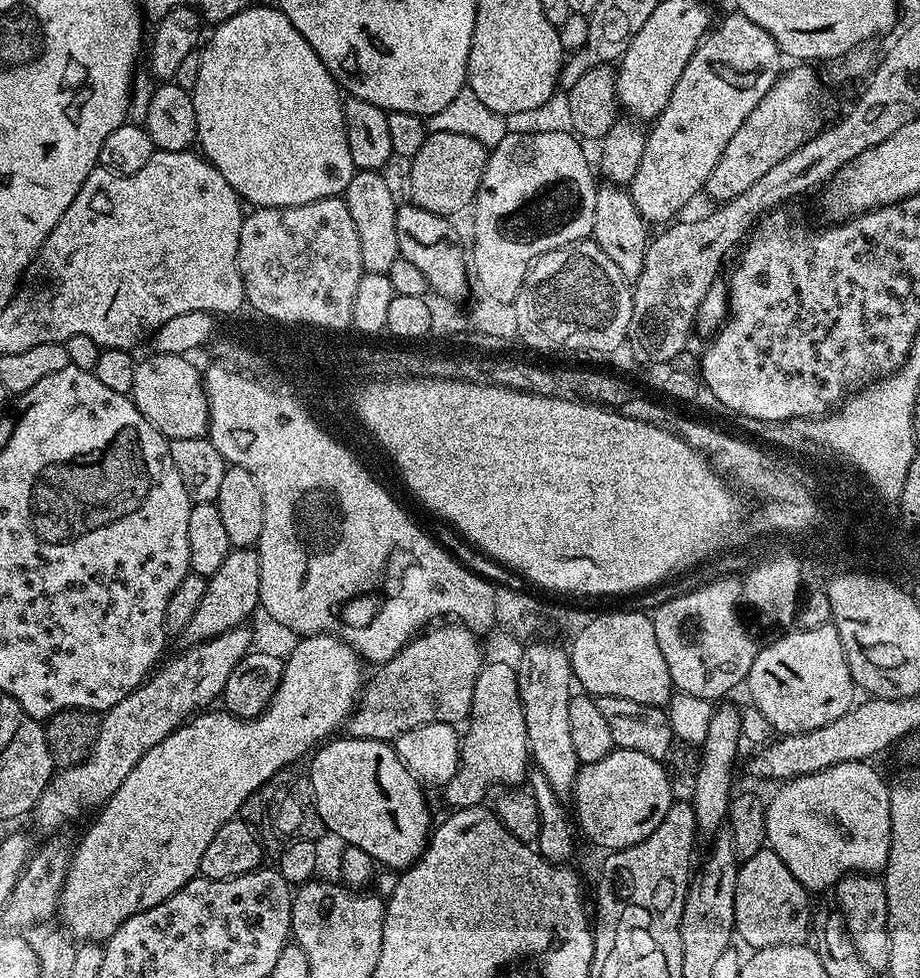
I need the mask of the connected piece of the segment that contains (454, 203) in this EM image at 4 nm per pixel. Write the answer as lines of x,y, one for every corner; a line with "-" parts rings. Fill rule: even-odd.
429,132
426,142
422,142
422,150
418,150
418,154
410,160
412,169
408,172
408,192
412,195
409,196
411,203
430,214
449,218
455,217
455,212
462,211
464,207
465,211
475,201
480,179
486,170
488,153
489,149
484,148
482,142
463,134

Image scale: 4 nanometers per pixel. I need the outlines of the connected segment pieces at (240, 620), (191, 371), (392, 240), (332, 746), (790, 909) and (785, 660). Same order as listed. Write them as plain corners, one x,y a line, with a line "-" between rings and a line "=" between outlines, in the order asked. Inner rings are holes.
255,547
251,548
233,548
228,553
226,562
222,562
222,566
218,566
218,570
207,577
208,585
206,586
206,595
202,598
201,605
198,606
197,613
194,618
190,618
190,622
184,628
182,639
185,645
195,645
212,640
218,635
226,634
235,628
241,627
252,616
252,611
260,608
260,587
262,586
262,566
260,565
260,553
=
156,352
145,360
141,359
134,370
134,386
131,398
138,406
138,410
152,425
159,430
168,440
178,438
198,438
208,435
208,396
204,392
204,382
201,369
191,364
188,356
175,356
=
357,171
350,186
342,194
342,199
354,218
354,228
358,230
358,242
362,242
362,262
365,272
387,273
394,262
401,259
396,229
398,199
392,193
388,180
380,172
=
340,738
321,743
311,757
314,798
325,829
345,840
345,845
361,848
377,865
384,864
380,866
385,869
409,868
427,849
434,824
421,781
400,761
391,743
336,739
=
766,846
754,858
743,861
736,869
734,894
735,935
749,944
749,949
769,948
779,944
798,944
805,939
812,908
808,905
810,893
786,870
786,862
=
832,624
822,626
818,630
793,630
778,637
773,644
768,644
765,648
763,645
756,653
754,666
750,666
747,688
752,695
750,704
762,712
776,734
792,736
800,732
818,730
842,718
854,707
854,685
850,666
842,642
838,638
838,630

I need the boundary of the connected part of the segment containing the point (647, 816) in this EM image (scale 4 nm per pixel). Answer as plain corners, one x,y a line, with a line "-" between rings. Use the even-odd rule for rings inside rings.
613,747
606,758
583,765
574,789
574,816
579,831
584,831
603,850
629,848
650,838
662,826
662,818
666,818
674,803
672,784
664,767
661,761
638,754
638,750
618,747

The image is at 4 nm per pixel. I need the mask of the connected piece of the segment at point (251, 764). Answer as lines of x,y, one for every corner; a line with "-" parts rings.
331,634
305,636
297,639
297,641
292,657
287,657
284,660
284,673
282,674
282,682
276,691
276,697
269,702
267,710
261,716
256,717
254,720
243,720
223,710
217,710
217,712
204,710
199,714
193,715
191,719
173,730
168,737
162,738
157,745
147,750
146,754
138,759
138,764
130,771
126,780
122,782
122,786
97,811
101,812
97,814
96,821
89,826
88,833
81,838
80,845
77,848
75,845
74,851
71,853
68,877
60,895
58,916
59,919
64,919
65,925
63,924
63,927
73,937
87,938
92,942
109,940
114,934
114,930
118,930
118,926
122,926
122,922
126,922
126,918
166,902
166,898
170,898
178,890
182,890
182,886
186,886
191,880
195,880
200,871
202,854
206,854
206,846
210,846
210,838
214,838
214,834
218,834
220,827
239,813
240,807
246,802
246,798
250,798
250,794
254,794
254,790
261,788
274,773
281,771
285,766
295,765
292,763
299,756
306,755
305,757
307,757
317,745
327,741
333,734
339,733
336,732
339,728
341,731
345,727
346,721
352,715
362,691
362,676
360,680
362,661
360,657
357,656
356,651
349,644
345,644
342,640
337,640

